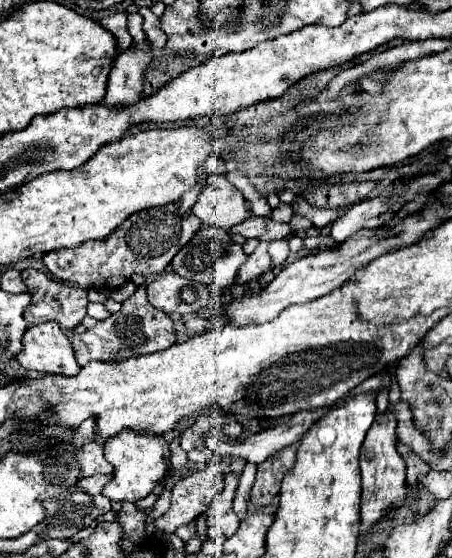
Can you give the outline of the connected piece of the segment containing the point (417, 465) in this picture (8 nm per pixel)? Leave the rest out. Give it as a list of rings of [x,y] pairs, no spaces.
[[[398,443],[398,453],[402,455],[402,459],[404,459],[404,463],[406,463],[406,475],[408,475],[408,485],[412,485],[412,487],[416,487],[416,483],[418,483],[418,475],[420,473],[428,473],[430,471],[430,467],[428,467],[428,463],[426,461],[422,461],[406,443]]]

